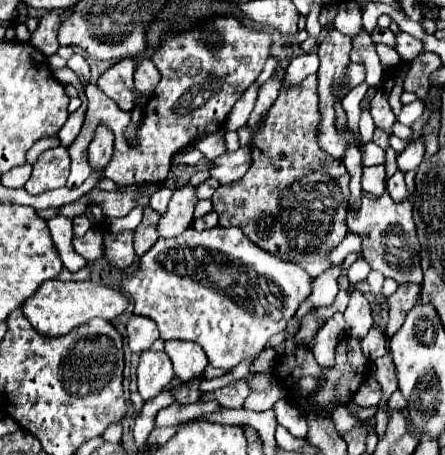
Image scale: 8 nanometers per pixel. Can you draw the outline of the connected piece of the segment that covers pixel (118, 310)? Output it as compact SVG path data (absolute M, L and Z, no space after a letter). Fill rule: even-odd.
M51 279L39 285L39 289L23 301L21 311L35 327L37 333L45 337L61 337L67 335L71 329L87 323L93 317L101 317L105 321L113 321L127 309L129 301L123 297L121 291L111 289L107 285L99 285L95 281L59 281Z

